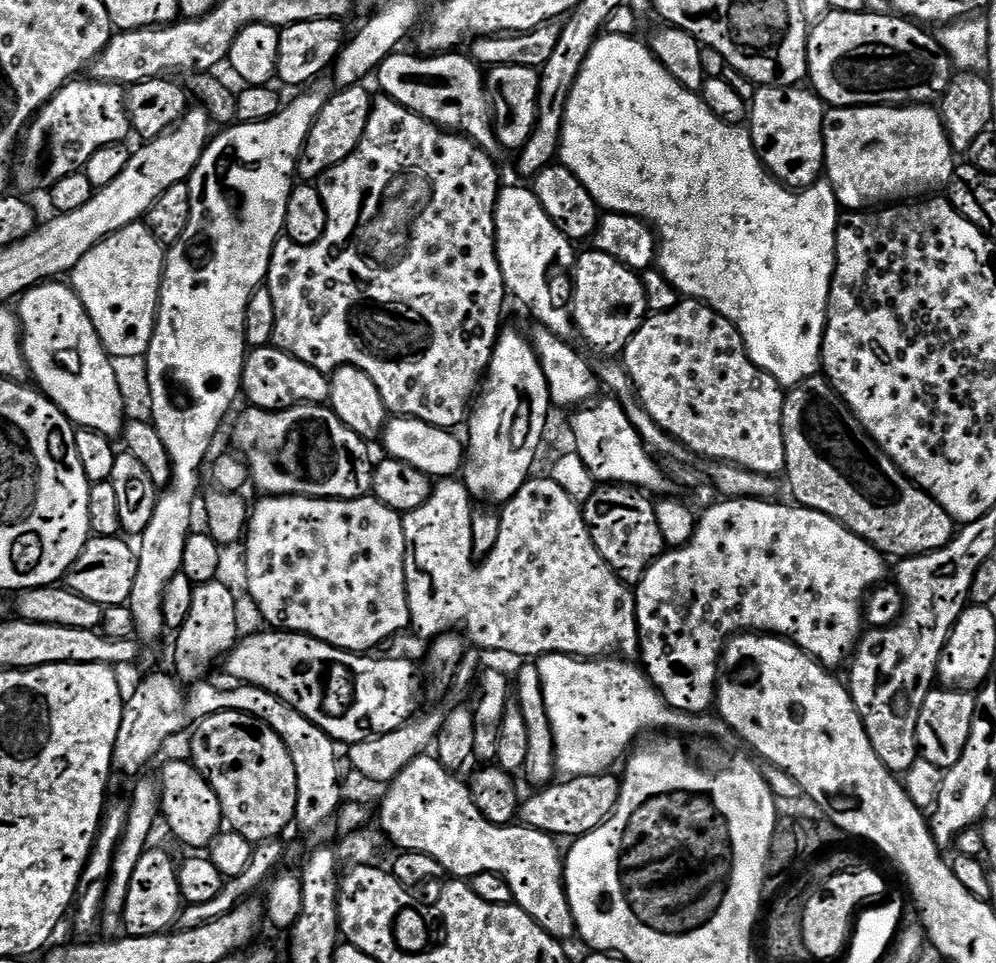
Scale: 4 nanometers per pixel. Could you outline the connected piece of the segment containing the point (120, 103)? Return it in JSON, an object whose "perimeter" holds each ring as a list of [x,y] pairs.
{"perimeter":[[[91,78],[73,79],[45,102],[43,108],[32,117],[23,133],[14,156],[14,167],[10,172],[15,191],[28,194],[24,192],[36,192],[39,188],[50,190],[58,182],[62,182],[62,178],[78,171],[78,166],[87,164],[90,157],[98,150],[111,144],[124,144],[131,132],[132,124],[128,121],[128,101],[125,89],[121,85],[107,84],[104,80]]]}

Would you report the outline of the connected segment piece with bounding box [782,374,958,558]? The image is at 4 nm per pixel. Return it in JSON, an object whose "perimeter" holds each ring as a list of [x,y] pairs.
{"perimeter":[[[817,374],[787,389],[782,410],[782,438],[786,446],[783,475],[788,476],[791,499],[801,508],[818,510],[873,544],[885,557],[907,558],[921,556],[946,546],[958,531],[952,519],[928,492],[923,492],[893,460],[870,438],[857,422],[848,404],[838,395],[827,376]]]}

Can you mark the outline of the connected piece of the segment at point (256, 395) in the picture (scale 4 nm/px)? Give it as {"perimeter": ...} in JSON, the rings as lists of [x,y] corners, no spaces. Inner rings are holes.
{"perimeter":[[[253,348],[245,355],[242,396],[248,399],[251,407],[277,412],[283,408],[293,408],[295,404],[327,405],[331,394],[332,385],[325,373],[314,370],[314,366],[306,366],[306,362],[286,354],[281,348]]]}

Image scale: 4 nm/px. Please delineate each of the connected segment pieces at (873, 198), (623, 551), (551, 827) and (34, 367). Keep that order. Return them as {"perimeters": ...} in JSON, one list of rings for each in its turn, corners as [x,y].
{"perimeters":[[[[870,104],[859,108],[829,107],[824,113],[824,172],[841,209],[872,210],[877,206],[923,197],[924,188],[943,189],[947,186],[957,163],[952,143],[948,141],[944,117],[935,107],[927,104]]],[[[623,484],[596,486],[588,501],[583,501],[582,511],[590,538],[594,538],[594,546],[598,546],[598,554],[602,554],[623,584],[639,584],[648,567],[664,555],[666,545],[662,530],[658,530],[656,505],[643,491]]],[[[609,773],[569,777],[558,783],[547,785],[521,803],[518,818],[525,827],[538,829],[556,838],[579,838],[596,829],[603,820],[607,820],[620,797],[619,779]]],[[[67,283],[35,284],[19,297],[20,345],[35,387],[66,414],[76,428],[89,428],[116,438],[123,433],[126,419],[123,396],[111,365],[113,357],[102,346],[102,338],[86,314],[86,306]]]]}

